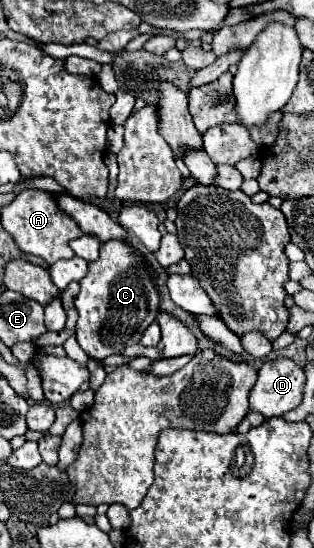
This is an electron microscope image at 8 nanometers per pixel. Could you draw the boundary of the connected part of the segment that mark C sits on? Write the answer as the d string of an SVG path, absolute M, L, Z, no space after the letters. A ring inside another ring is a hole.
M127 240L103 242L99 260L89 262L89 272L79 284L81 290L75 296L75 308L79 312L77 340L87 356L95 360L119 354L127 346L137 344L141 332L145 332L159 314L159 294L155 282L145 266L145 260L137 256Z

